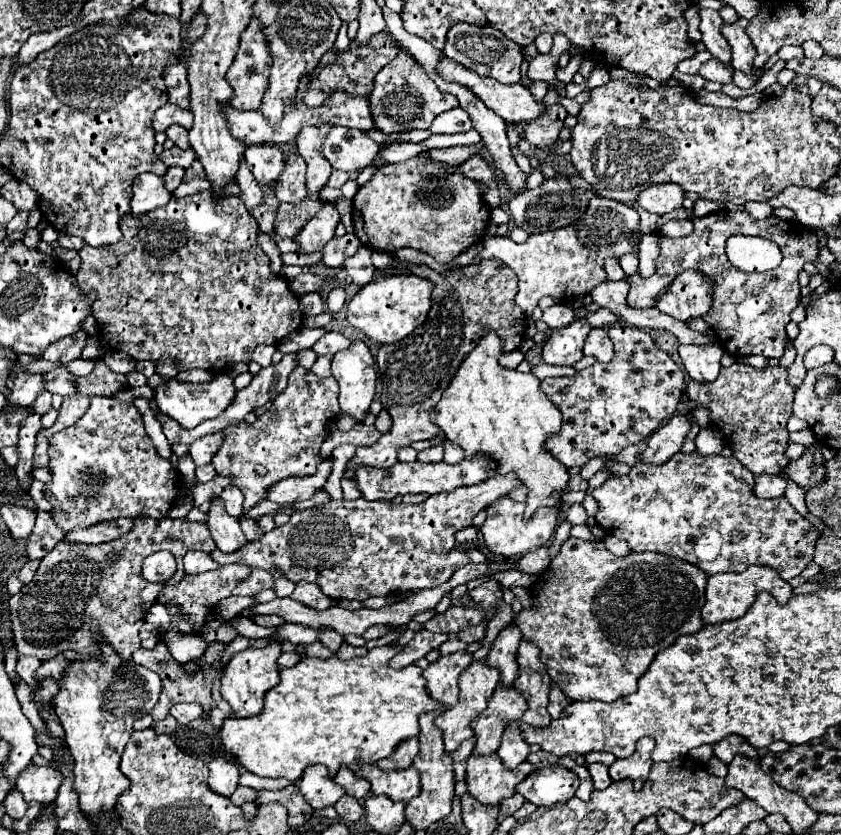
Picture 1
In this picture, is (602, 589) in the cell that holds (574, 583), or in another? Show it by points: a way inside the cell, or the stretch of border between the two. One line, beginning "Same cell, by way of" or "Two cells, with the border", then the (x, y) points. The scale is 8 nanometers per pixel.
Same cell, by way of (589, 586)

